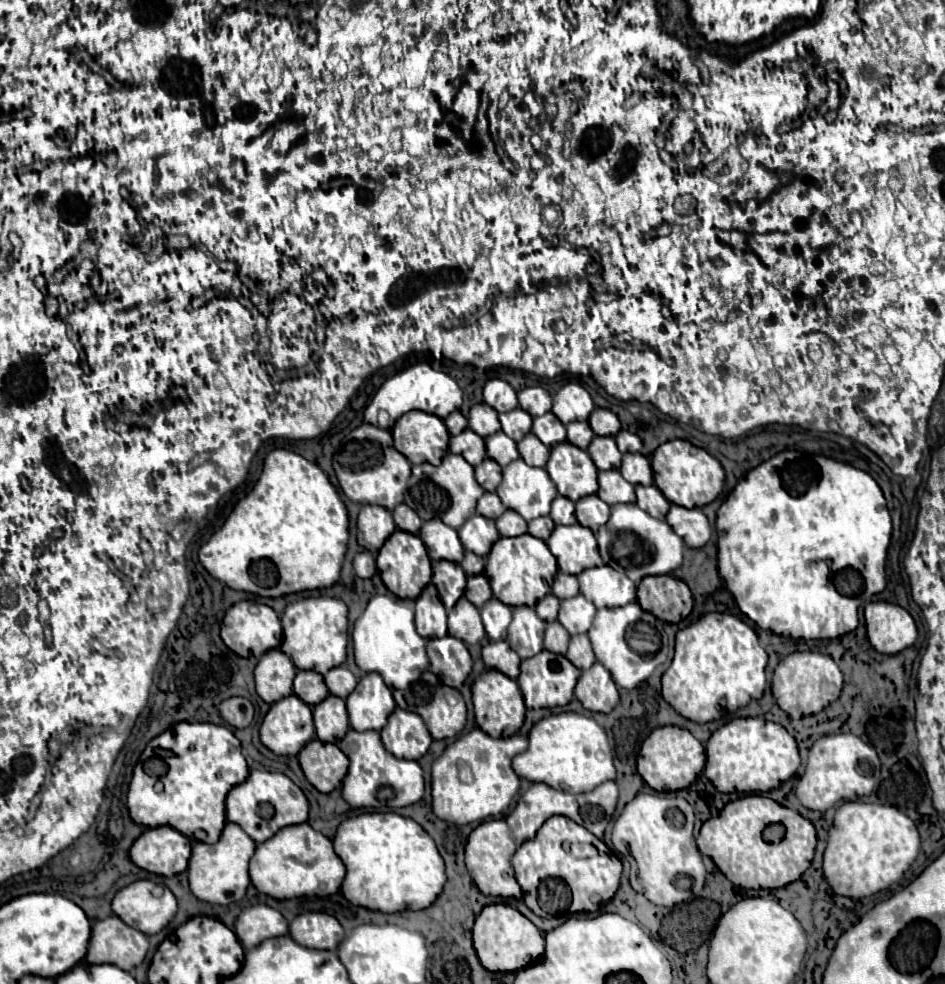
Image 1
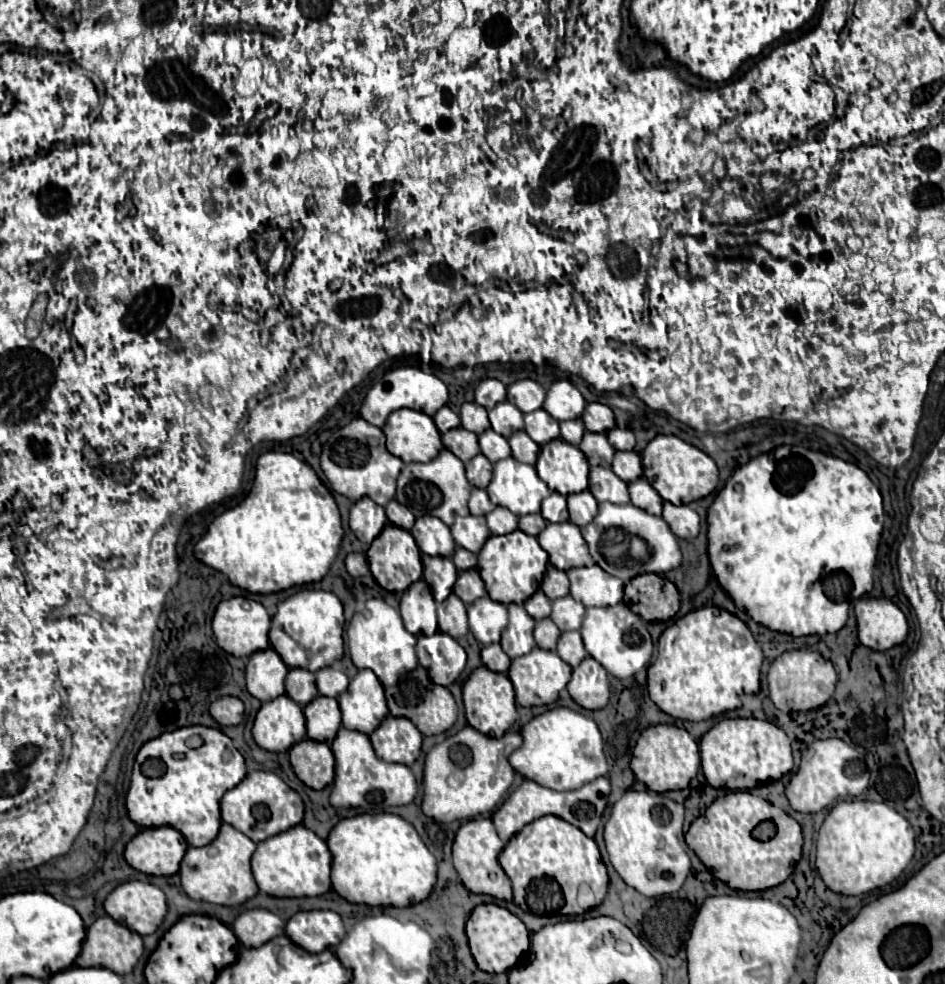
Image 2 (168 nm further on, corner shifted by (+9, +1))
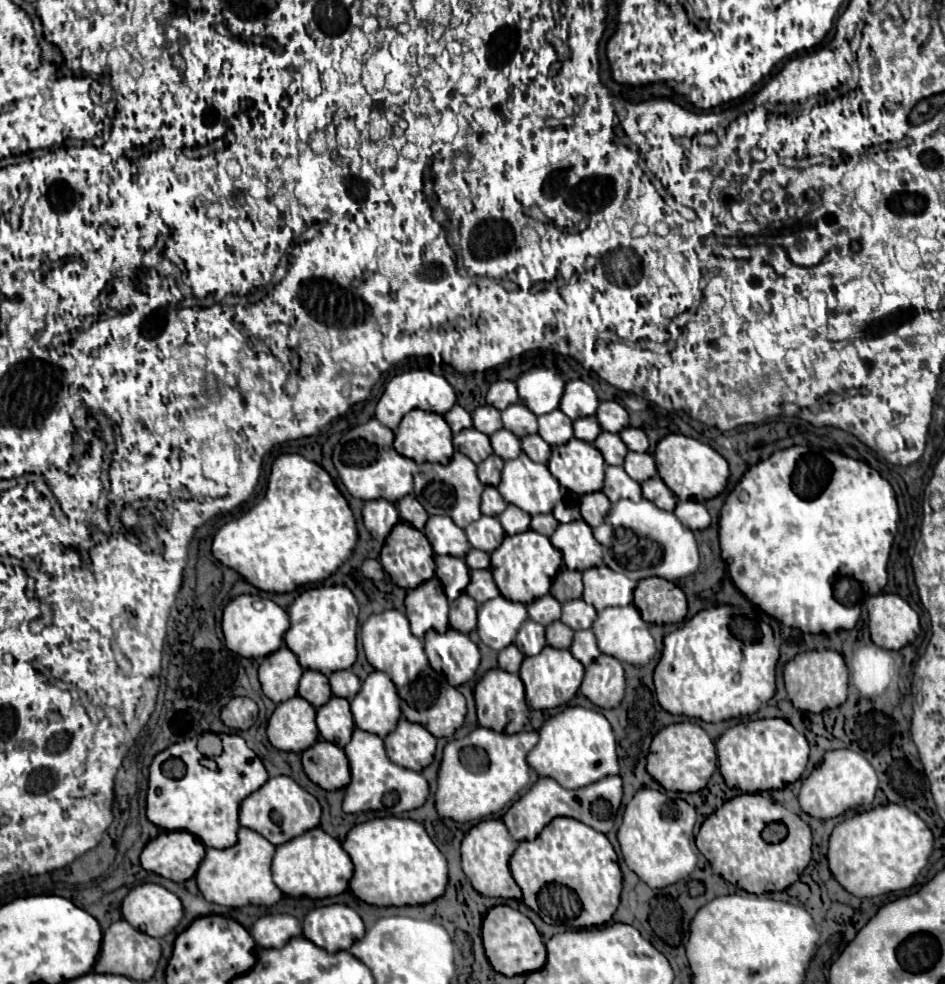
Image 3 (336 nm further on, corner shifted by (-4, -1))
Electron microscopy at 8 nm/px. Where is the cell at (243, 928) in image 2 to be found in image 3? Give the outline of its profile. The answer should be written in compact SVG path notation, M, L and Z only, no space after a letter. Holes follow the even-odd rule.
M266 915L266 917L260 917L252 925L250 933L258 947L280 949L292 937L302 935L302 929L300 929L298 919L292 915Z

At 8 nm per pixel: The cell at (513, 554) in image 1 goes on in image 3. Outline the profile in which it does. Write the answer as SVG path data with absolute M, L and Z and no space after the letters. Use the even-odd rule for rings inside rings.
M532 529L518 533L518 535L506 535L504 541L500 543L500 547L490 557L492 557L490 571L494 575L494 581L500 589L500 593L506 599L518 601L524 605L532 603L536 597L542 597L550 591L552 579L562 565L562 553L552 547L548 537L544 537Z

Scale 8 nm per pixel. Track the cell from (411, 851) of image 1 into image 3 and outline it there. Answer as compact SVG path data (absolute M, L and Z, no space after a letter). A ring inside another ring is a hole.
M384 817L360 823L348 831L342 847L354 863L350 891L364 903L378 907L422 905L438 899L446 889L446 857L418 821Z

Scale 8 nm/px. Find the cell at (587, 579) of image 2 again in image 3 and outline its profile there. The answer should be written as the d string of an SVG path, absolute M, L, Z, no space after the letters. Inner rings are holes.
M606 565L586 569L582 572L582 580L584 586L582 598L590 605L594 605L598 611L606 607L634 605L636 581L608 569Z

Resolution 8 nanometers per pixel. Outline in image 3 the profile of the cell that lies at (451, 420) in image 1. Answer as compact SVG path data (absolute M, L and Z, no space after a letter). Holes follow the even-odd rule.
M454 405L454 407L444 415L444 419L446 419L446 423L450 425L450 429L452 429L454 435L460 433L462 429L472 427L472 417L470 417L470 413L464 411L460 405Z

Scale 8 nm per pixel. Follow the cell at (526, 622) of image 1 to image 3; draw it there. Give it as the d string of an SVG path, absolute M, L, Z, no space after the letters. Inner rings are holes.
M526 619L524 625L520 627L514 643L524 655L538 655L546 647L544 625L540 625L532 619Z

